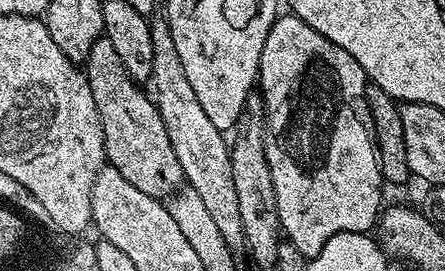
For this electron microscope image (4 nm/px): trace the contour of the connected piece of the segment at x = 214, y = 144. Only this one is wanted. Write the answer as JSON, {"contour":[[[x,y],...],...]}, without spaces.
{"contour":[[[165,18],[150,19],[152,33],[152,73],[149,86],[154,86],[152,98],[158,107],[160,117],[164,121],[164,129],[168,129],[168,141],[172,141],[172,153],[176,153],[176,161],[180,161],[182,178],[200,197],[204,209],[212,217],[216,229],[220,229],[220,237],[224,237],[224,245],[228,245],[231,255],[246,255],[246,238],[244,225],[240,222],[240,200],[236,198],[236,185],[232,181],[232,165],[227,136],[204,113],[200,101],[196,101],[196,92],[184,77],[184,65],[180,65],[180,57],[176,53],[176,45],[172,41],[172,33],[168,29]]]}

